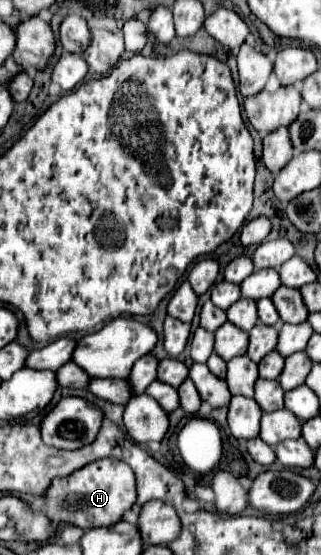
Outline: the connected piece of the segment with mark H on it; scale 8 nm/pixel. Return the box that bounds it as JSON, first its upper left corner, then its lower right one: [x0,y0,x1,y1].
[43,459,137,529]

